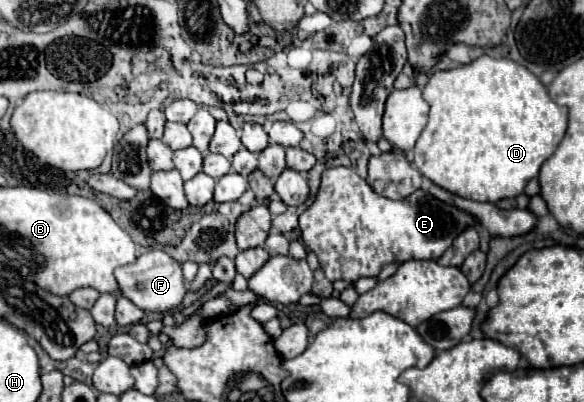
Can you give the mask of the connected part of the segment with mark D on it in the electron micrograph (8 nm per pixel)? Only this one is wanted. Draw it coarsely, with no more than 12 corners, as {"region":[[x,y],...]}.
{"region":[[509,58],[435,72],[417,170],[523,194],[567,108]]}

